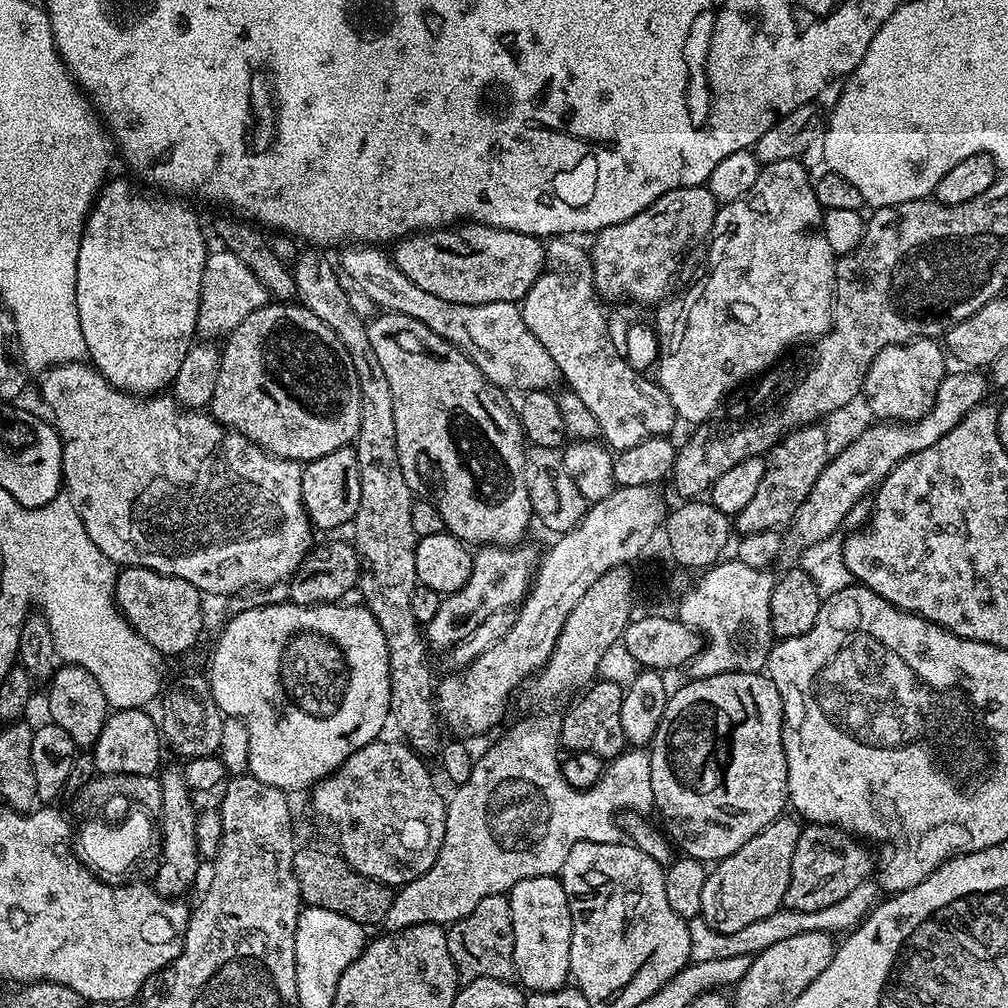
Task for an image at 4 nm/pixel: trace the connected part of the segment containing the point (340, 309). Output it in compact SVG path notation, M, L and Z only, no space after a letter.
M304 250L299 253L292 268L292 276L296 280L296 296L303 307L310 309L315 317L320 318L322 322L326 323L326 326L338 334L342 344L351 354L351 361L355 362L356 352L374 352L374 348L370 346L367 323L354 310L351 295L342 286L341 277L338 275L333 261L331 264L320 252L323 251Z

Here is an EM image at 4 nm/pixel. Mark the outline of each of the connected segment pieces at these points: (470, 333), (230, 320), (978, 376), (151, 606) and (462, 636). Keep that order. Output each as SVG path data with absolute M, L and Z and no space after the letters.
M348 246L341 251L344 253L340 256L340 264L338 260L339 271L345 277L348 275L361 288L357 289L375 302L377 309L406 314L422 322L422 326L430 326L434 334L446 338L446 342L465 352L478 366L478 370L482 370L484 377L499 388L517 388L517 393L523 394L547 389L548 380L557 379L554 358L550 358L542 342L530 334L530 326L526 326L522 318L519 303L446 302L446 298L438 298L422 290L422 286L410 282L410 278L406 278L406 274L402 274L402 270L393 264L391 255L384 251L380 246Z
M209 251L202 274L202 294L198 302L196 335L208 342L228 337L245 318L250 318L250 314L254 314L254 310L258 310L270 300L269 292L262 286L262 282L258 282L258 278L254 278L246 262L238 259L233 252L219 251Z
M980 370L956 371L960 372L949 371L945 375L944 381L938 386L938 394L932 410L922 419L904 423L873 422L864 433L859 434L858 438L854 439L854 442L850 442L850 446L846 446L844 450L829 459L827 466L822 470L822 474L818 474L818 482L814 482L814 490L810 490L806 502L802 502L798 514L792 519L792 523L783 537L782 552L785 557L787 555L794 556L794 558L799 557L805 548L829 539L834 533L832 531L840 523L845 523L849 519L852 508L865 499L863 496L868 491L869 495L873 489L881 484L890 474L890 470L894 470L894 466L898 462L902 462L910 454L918 454L918 450L926 450L926 446L934 446L934 442L938 442L938 438L942 438L942 434L948 434L954 426L958 426L958 422L962 422L962 418L966 418L966 414L970 414L970 410L974 410L979 404L985 403L987 396L984 395L987 394L988 388L990 389L985 373Z
M124 566L116 573L116 606L132 629L154 650L171 658L196 644L205 631L200 606L201 591L190 582L173 576L163 576L149 568Z
M528 542L519 546L477 547L472 557L470 578L466 578L466 586L456 592L447 593L438 606L438 614L434 614L434 618L430 618L426 625L426 643L429 649L450 650L458 642L470 638L470 634L474 634L474 630L478 630L478 626L482 626L482 622L490 618L490 614L519 605L529 591L537 560L538 552L536 556Z

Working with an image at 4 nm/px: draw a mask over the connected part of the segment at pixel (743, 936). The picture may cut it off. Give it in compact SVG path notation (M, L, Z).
M870 880L856 886L854 890L846 894L839 902L834 902L825 909L814 911L794 911L792 909L780 909L767 918L759 919L748 926L736 930L734 934L722 934L716 932L704 919L696 917L688 921L688 929L691 938L692 962L704 962L706 960L721 960L721 958L732 958L740 955L759 955L759 952L769 946L774 946L783 939L794 938L795 934L806 934L814 932L830 932L833 934L844 934L857 927L868 916L872 910L878 895L877 885Z

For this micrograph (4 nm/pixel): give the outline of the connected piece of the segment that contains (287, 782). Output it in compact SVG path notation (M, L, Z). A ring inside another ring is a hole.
M347 604L263 605L231 617L216 636L212 669L206 672L214 702L218 702L225 717L236 717L246 724L250 742L248 772L270 786L311 789L350 754L377 739L384 723L389 723L386 634L382 634L382 626L368 608Z

